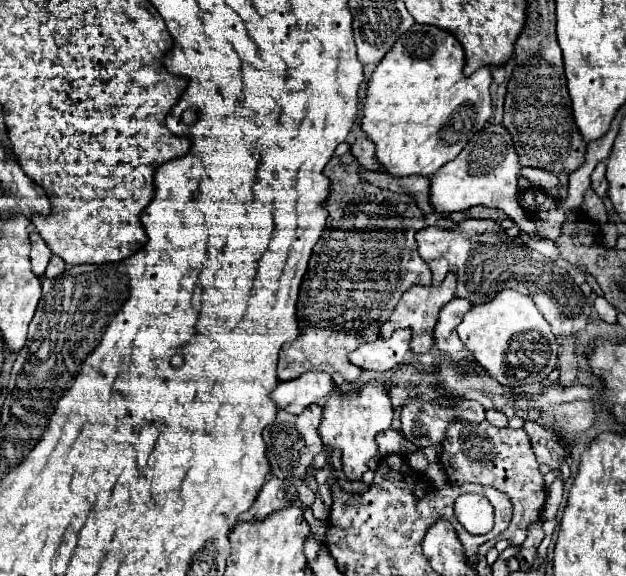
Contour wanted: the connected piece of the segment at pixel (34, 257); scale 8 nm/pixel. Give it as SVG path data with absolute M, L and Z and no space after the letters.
M32 230L32 234L30 234L30 248L32 248L32 252L30 252L32 270L40 276L40 274L44 274L44 270L46 270L46 266L48 266L48 262L50 262L52 252L50 252L48 244L44 242L44 238L42 238L38 232L34 232L34 230Z

